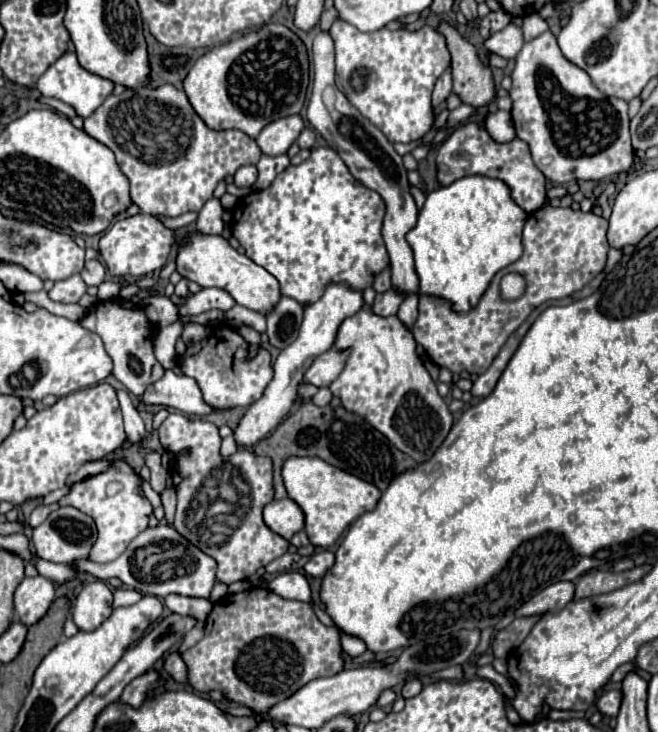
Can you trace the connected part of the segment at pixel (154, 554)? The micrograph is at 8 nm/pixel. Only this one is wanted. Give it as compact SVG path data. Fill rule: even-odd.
M158 524L156 528L144 530L138 538L134 538L134 542L130 542L122 556L110 564L78 560L76 566L82 566L82 570L102 580L118 576L126 586L158 598L164 598L168 594L210 598L212 586L216 582L216 560L198 550L168 524Z

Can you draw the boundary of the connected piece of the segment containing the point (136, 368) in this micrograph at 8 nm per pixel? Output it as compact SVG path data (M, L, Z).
M106 300L106 302L98 302L96 306L92 306L80 324L86 330L96 332L102 338L104 348L114 362L112 374L126 386L126 390L132 396L142 396L152 382L164 376L164 368L152 352L154 326L148 322L142 310L124 308L120 300Z

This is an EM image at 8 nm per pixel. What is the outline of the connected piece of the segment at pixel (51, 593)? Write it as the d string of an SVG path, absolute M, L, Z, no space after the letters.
M42 576L24 578L14 592L14 608L24 626L36 624L56 598L54 584Z

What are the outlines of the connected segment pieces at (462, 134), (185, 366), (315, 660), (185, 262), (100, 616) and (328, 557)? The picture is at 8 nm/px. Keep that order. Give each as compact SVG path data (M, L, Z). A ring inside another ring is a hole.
M468 121L468 124L462 124L452 131L448 140L438 148L436 164L438 164L438 182L442 186L448 186L454 180L468 174L484 174L506 182L512 190L512 198L516 200L516 204L528 214L532 214L534 210L538 210L538 206L542 206L542 202L546 202L546 178L534 166L526 142L514 138L508 144L498 144L476 122Z
M212 328L200 344L188 344L180 358L180 368L186 376L196 378L206 402L218 410L232 410L254 404L274 376L268 350L260 348L254 360L248 360L248 342L232 328Z
M266 588L220 598L206 620L206 636L180 656L194 690L202 694L222 690L230 700L262 716L310 680L344 670L340 632L324 626L310 604L286 600Z
M194 232L188 236L188 240L180 240L180 252L178 252L176 264L178 264L176 270L186 280L194 280L202 288L208 288L208 286L222 288L234 296L236 304L246 306L264 316L270 314L282 298L278 280L268 270L252 262L248 256L238 254L222 236L204 236Z
M96 580L86 584L74 600L72 618L80 630L96 630L112 614L112 592L110 588Z
M318 550L310 556L310 560L304 564L304 572L308 576L324 576L326 570L334 564L334 554L330 550Z

